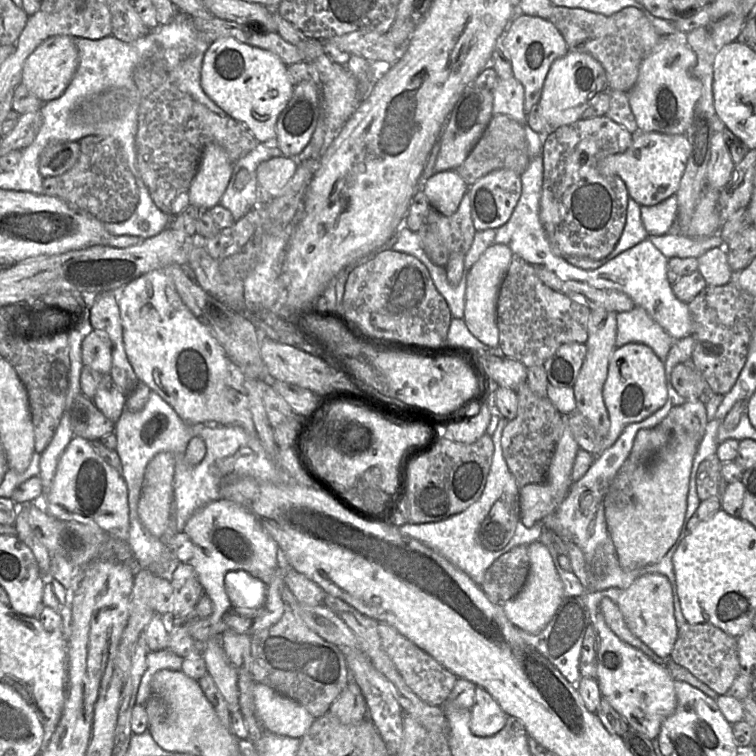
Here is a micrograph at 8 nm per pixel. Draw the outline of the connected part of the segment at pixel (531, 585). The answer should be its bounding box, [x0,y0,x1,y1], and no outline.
[502,541,565,634]

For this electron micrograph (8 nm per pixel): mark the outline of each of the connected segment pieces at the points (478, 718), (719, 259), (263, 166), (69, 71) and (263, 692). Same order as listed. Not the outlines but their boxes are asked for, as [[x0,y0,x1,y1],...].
[[470,686,508,737],[698,243,732,286],[257,156,297,198],[21,35,79,103],[253,683,315,739]]

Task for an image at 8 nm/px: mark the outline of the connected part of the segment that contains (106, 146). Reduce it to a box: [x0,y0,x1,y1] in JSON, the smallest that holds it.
[43,135,139,223]

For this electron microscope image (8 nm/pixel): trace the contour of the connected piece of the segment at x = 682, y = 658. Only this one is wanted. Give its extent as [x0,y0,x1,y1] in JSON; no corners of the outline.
[670,623,740,695]

